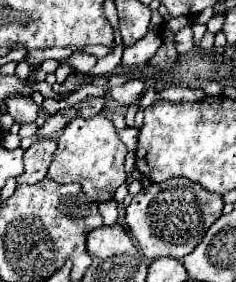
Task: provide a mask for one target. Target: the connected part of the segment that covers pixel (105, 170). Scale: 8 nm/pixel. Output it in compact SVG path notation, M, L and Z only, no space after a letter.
M103 115L89 119L77 117L63 129L49 163L47 177L55 183L79 183L91 201L105 203L111 201L117 187L125 183L125 155L127 147L119 141L117 129L109 119L105 119Z

